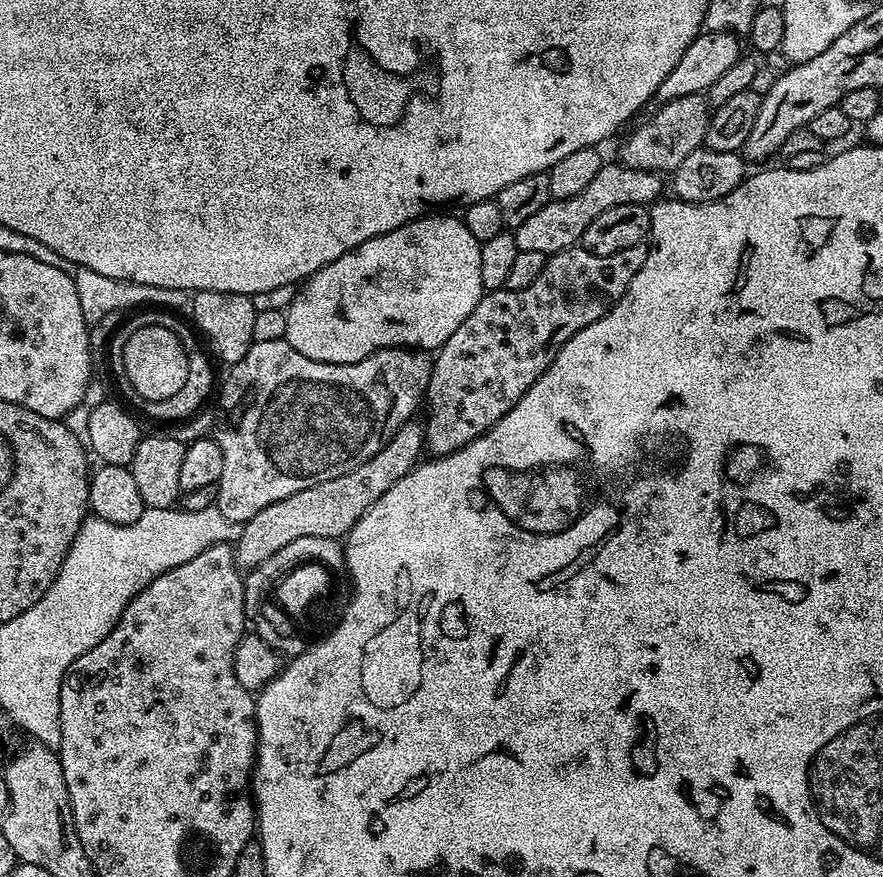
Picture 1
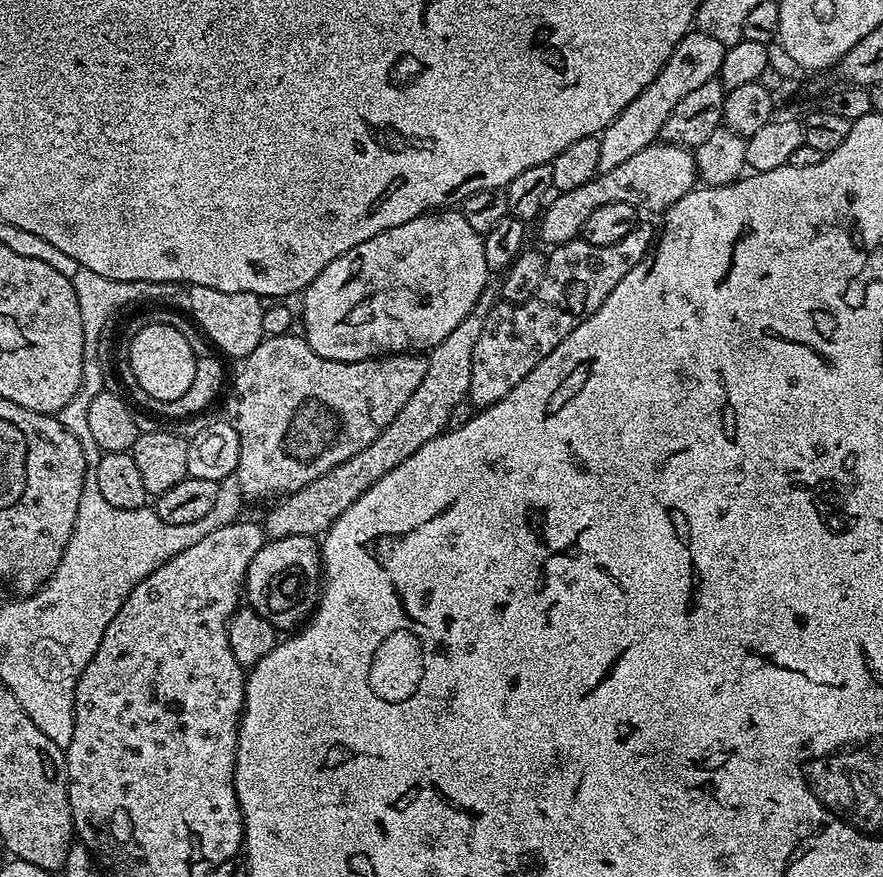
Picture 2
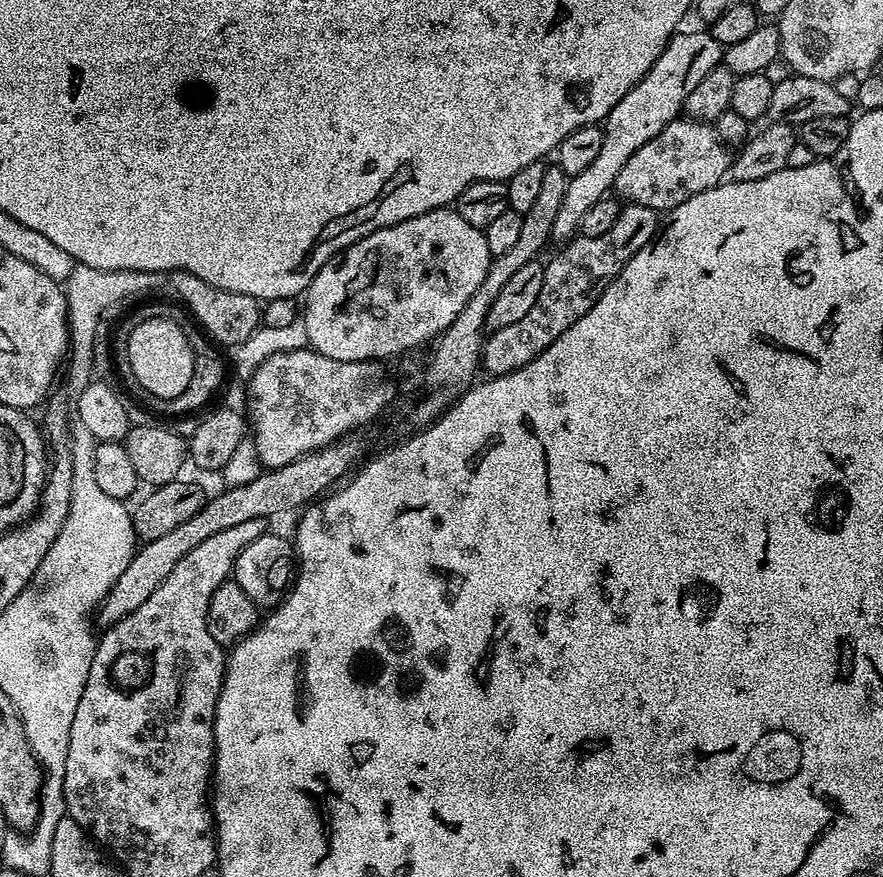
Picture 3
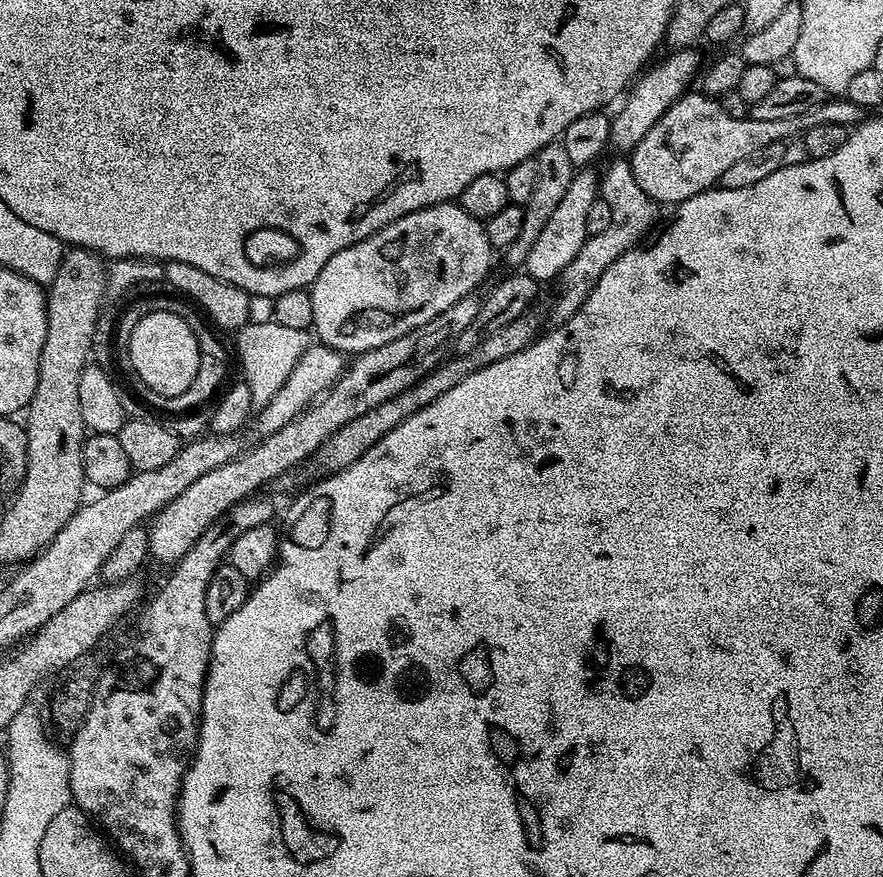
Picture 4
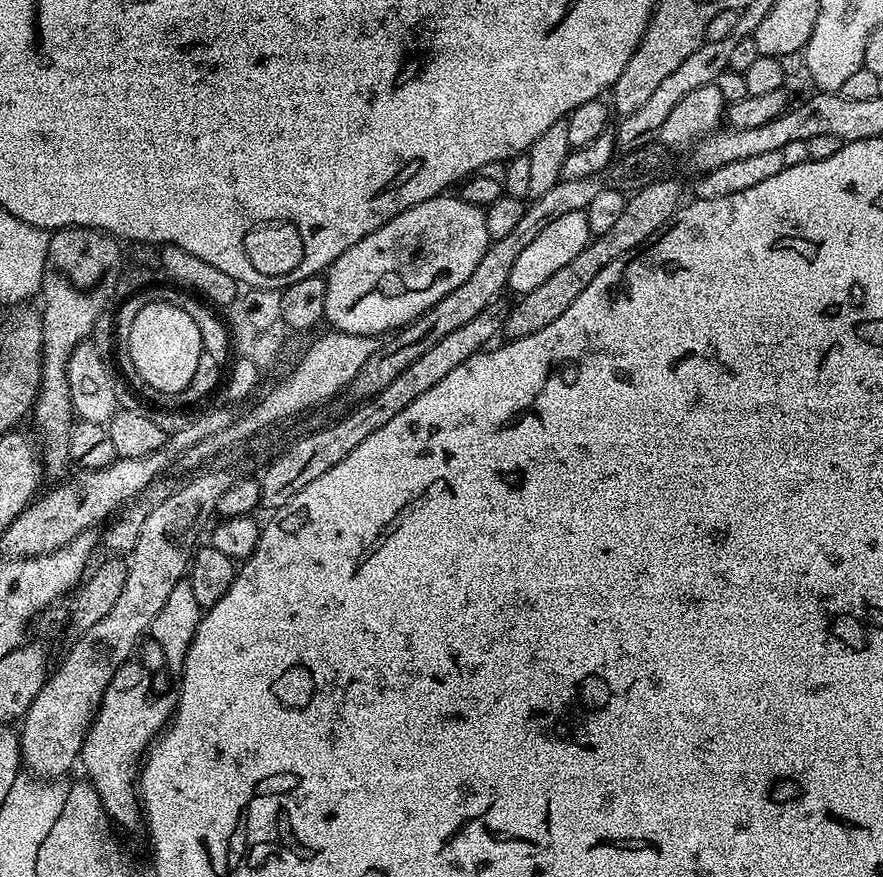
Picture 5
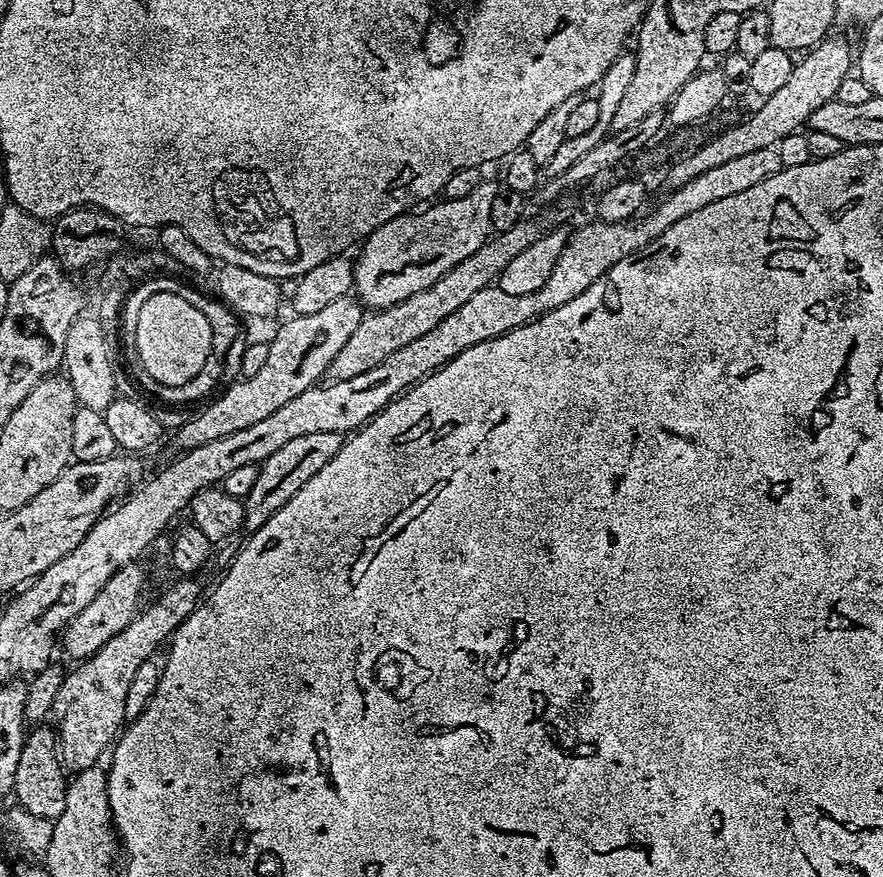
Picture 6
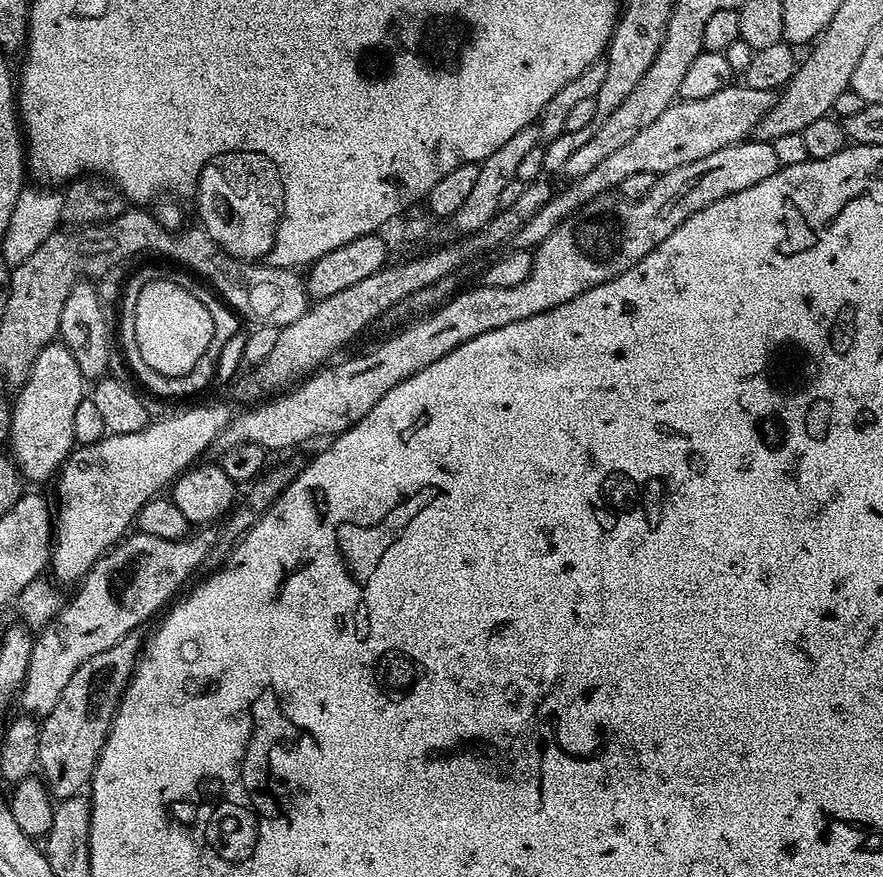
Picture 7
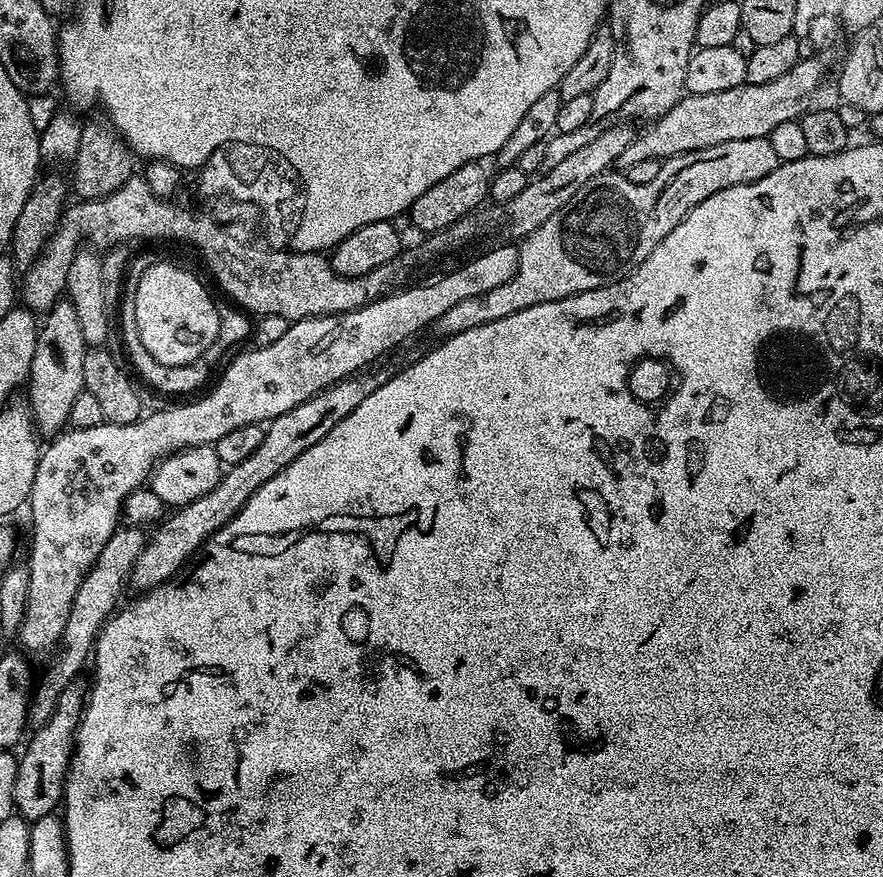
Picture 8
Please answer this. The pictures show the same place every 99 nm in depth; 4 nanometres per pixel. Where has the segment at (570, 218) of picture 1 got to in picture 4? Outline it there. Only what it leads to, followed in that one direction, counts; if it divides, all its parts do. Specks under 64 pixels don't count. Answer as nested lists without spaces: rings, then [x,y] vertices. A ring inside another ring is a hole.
[[[692,90],[675,100],[666,114],[662,114],[662,118],[658,118],[658,122],[650,126],[646,138],[642,138],[642,142],[638,142],[638,146],[632,149],[632,173],[638,186],[642,186],[642,190],[646,190],[646,194],[650,194],[657,205],[675,206],[686,198],[694,198],[694,194],[702,194],[717,187],[727,168],[757,150],[771,144],[791,141],[812,126],[855,126],[861,120],[862,110],[847,98],[825,99],[814,110],[808,110],[806,114],[798,114],[794,118],[734,118],[723,109],[719,99],[703,91]]]

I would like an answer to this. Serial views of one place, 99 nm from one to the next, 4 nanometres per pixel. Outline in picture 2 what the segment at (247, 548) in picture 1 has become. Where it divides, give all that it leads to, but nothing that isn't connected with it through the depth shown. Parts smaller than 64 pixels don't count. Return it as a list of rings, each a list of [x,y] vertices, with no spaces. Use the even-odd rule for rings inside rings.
[[[490,282],[482,290],[474,310],[470,314],[466,314],[466,318],[462,318],[462,322],[458,322],[458,326],[454,326],[454,330],[450,330],[450,334],[446,334],[446,338],[442,338],[442,342],[438,342],[435,348],[427,353],[426,378],[422,378],[418,390],[414,390],[414,394],[410,394],[410,402],[406,402],[406,406],[402,406],[402,410],[398,410],[398,414],[394,414],[394,422],[390,422],[390,426],[386,426],[386,430],[382,430],[382,434],[378,438],[374,438],[374,442],[370,442],[370,446],[366,450],[354,454],[354,458],[342,462],[342,466],[334,466],[334,470],[322,474],[322,478],[318,478],[314,482],[302,486],[298,491],[289,492],[283,498],[277,499],[273,503],[277,504],[269,510],[268,517],[263,517],[262,520],[265,537],[273,540],[287,536],[319,537],[327,532],[329,526],[338,517],[346,514],[346,510],[350,510],[350,506],[354,506],[356,499],[366,490],[370,490],[370,486],[374,482],[378,482],[378,478],[382,478],[390,470],[398,467],[403,460],[410,458],[410,454],[418,454],[418,450],[422,450],[422,446],[426,446],[426,442],[430,442],[449,427],[450,421],[448,419],[451,418],[452,411],[460,403],[465,403],[470,386],[470,370],[474,362],[474,346],[478,342],[479,335],[482,334],[482,326],[486,322],[489,310],[497,302],[497,285]]]

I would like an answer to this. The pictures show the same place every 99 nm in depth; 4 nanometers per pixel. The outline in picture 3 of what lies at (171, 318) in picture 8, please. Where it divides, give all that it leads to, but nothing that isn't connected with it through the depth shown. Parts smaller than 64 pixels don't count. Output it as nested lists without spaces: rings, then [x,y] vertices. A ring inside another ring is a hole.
[[[164,317],[139,323],[131,331],[126,353],[134,378],[138,378],[138,382],[142,382],[142,386],[146,386],[146,390],[158,398],[178,398],[186,390],[197,357],[182,326]]]

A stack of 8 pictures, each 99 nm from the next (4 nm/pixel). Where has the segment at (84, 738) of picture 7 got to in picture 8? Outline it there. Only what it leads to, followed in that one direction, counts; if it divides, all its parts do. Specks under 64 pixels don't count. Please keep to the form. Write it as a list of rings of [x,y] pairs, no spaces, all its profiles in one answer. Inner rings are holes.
[[[73,682],[59,696],[53,714],[31,738],[24,756],[21,755],[19,776],[15,782],[17,813],[29,822],[53,815],[63,803],[64,790],[75,755],[75,732],[86,705],[86,692]]]

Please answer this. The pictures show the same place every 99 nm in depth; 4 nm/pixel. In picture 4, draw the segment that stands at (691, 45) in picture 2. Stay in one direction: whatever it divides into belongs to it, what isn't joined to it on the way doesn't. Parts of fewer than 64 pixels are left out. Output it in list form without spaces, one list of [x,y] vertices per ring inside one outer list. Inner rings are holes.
[[[695,47],[677,48],[669,51],[669,56],[661,64],[653,63],[631,85],[630,91],[623,97],[623,100],[625,99],[624,105],[617,110],[616,116],[614,112],[611,117],[610,144],[613,149],[617,148],[620,151],[617,153],[631,153],[632,149],[638,146],[638,142],[642,142],[642,138],[646,138],[650,126],[654,126],[654,122],[658,122],[658,118],[662,118],[662,114],[666,114],[670,105],[693,87],[692,79],[695,76],[697,79],[702,68],[702,65],[700,66],[700,56],[696,51]],[[592,170],[577,171],[576,176],[566,186],[566,195],[562,202],[558,202],[554,214],[550,214],[550,219],[546,222],[546,227],[542,229],[542,234],[538,234],[538,239],[534,241],[534,246],[530,246],[530,254],[526,254],[526,262],[523,271],[535,278],[537,282],[544,280],[555,281],[570,262],[578,255],[578,250],[588,241],[589,235],[586,230],[586,217],[590,206],[598,199],[598,176]]]

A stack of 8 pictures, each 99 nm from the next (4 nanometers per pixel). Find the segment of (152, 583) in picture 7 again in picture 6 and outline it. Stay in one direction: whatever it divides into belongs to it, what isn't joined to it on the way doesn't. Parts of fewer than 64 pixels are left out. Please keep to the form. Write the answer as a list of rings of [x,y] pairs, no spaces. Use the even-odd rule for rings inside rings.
[[[139,563],[122,566],[122,570],[114,573],[110,582],[106,582],[106,586],[98,590],[94,602],[90,602],[90,606],[86,606],[82,614],[78,614],[68,623],[62,633],[62,648],[64,644],[64,652],[72,662],[81,662],[92,656],[104,643],[109,642],[110,638],[114,638],[114,634],[124,629],[137,612],[141,611],[140,599],[144,596],[144,583],[147,582],[148,576],[140,567]]]

